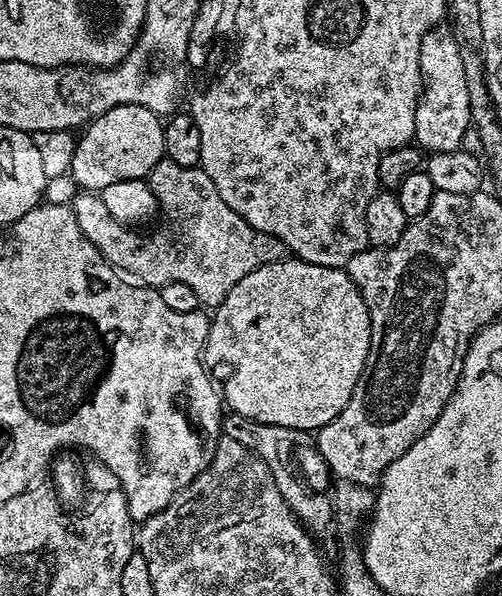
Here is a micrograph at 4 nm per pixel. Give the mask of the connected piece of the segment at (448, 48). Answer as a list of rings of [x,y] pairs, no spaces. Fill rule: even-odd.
[[[434,29],[426,33],[421,42],[421,73],[423,76],[423,90],[417,100],[415,109],[415,129],[413,137],[416,146],[425,153],[447,153],[456,151],[462,145],[465,134],[470,134],[471,109],[467,101],[467,77],[463,77],[463,57],[459,57],[459,45],[455,41],[452,30]]]

